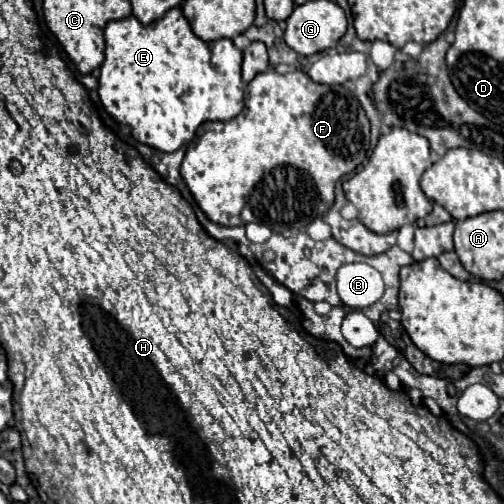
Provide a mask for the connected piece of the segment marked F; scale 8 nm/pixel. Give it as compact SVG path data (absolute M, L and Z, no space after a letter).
M268 69L264 73L258 73L246 87L246 101L244 101L244 109L238 117L230 119L230 121L206 121L196 129L196 135L192 139L192 143L186 149L184 161L182 161L182 179L186 181L190 193L194 195L198 207L208 215L210 221L216 221L218 225L246 225L246 223L262 223L266 227L270 227L274 233L298 233L304 231L308 227L310 221L314 221L316 217L322 217L328 211L328 205L332 205L334 201L334 185L336 181L354 171L368 155L368 147L370 147L370 123L366 113L362 111L358 99L342 85L320 85L314 83L308 73L304 73L302 69L290 71L290 73L278 73L276 69Z

